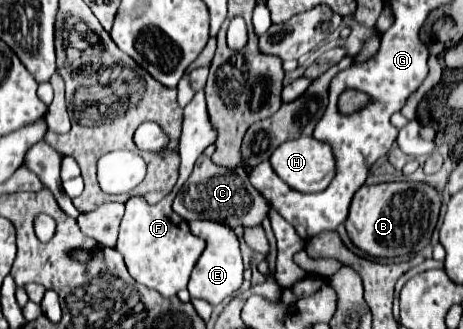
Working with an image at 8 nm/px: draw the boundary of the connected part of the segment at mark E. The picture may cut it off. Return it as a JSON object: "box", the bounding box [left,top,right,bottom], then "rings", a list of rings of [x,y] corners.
{"box":[189,219,243,305],"rings":[[[201,219],[189,223],[189,229],[193,231],[193,235],[201,237],[207,243],[203,255],[193,267],[193,273],[189,279],[189,293],[191,297],[205,299],[211,305],[219,305],[223,299],[231,297],[243,283],[243,261],[239,251],[239,237],[231,227],[225,227],[225,223],[213,223],[213,221],[201,221]]]}

